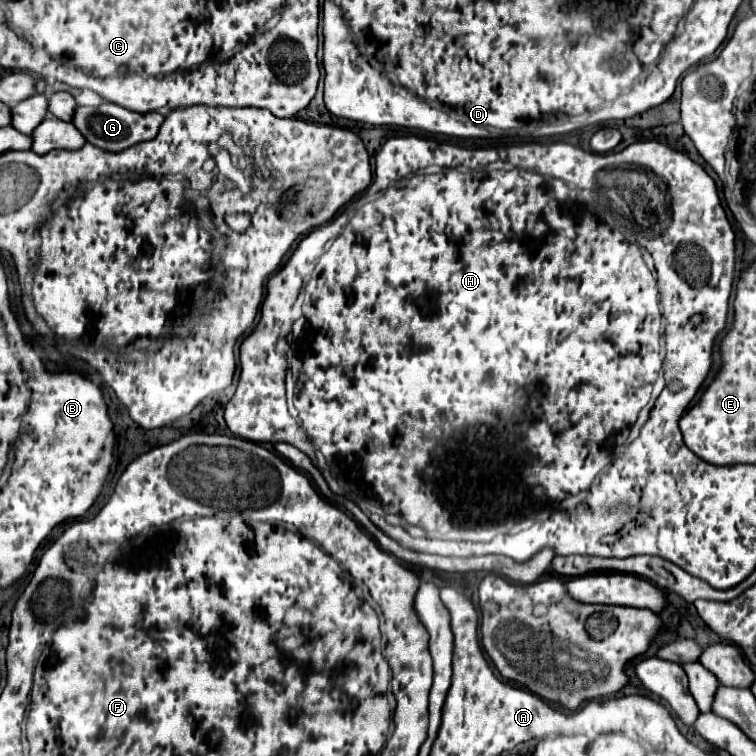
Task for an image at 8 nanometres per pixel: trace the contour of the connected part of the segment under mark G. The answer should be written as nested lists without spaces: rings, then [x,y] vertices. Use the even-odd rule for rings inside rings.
[[[105,103],[99,109],[95,109],[95,107],[79,107],[75,117],[73,117],[73,125],[83,133],[83,137],[91,145],[95,145],[95,147],[99,147],[103,151],[111,151],[111,153],[117,153],[117,151],[133,147],[133,145],[137,145],[141,141],[153,139],[163,121],[165,121],[165,117],[159,111],[137,113],[137,111],[125,109],[125,107],[115,105],[115,103]]]

